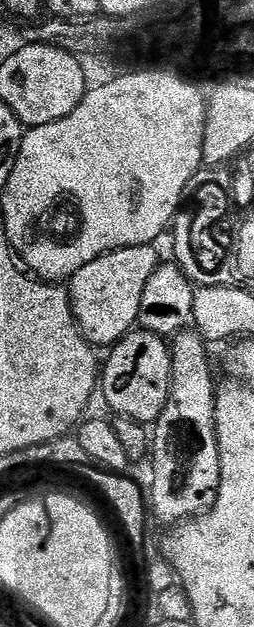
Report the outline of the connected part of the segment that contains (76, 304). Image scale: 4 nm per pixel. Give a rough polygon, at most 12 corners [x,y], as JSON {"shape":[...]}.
{"shape":[[155,244],[122,248],[71,276],[91,345],[138,325]]}

